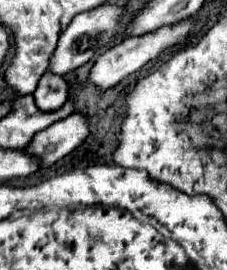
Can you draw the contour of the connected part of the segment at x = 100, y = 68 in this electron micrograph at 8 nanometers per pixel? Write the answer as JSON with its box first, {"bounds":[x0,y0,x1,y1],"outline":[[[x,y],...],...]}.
{"bounds":[89,18,193,90],"outline":[[[187,18],[185,22],[181,22],[181,24],[177,24],[177,26],[165,26],[165,28],[161,28],[161,30],[155,30],[153,34],[143,34],[143,36],[137,36],[137,38],[127,38],[127,40],[123,40],[121,44],[109,48],[105,54],[101,54],[101,56],[95,60],[95,64],[93,64],[91,72],[89,72],[89,82],[91,82],[97,90],[113,88],[117,82],[121,82],[121,80],[127,78],[129,74],[133,74],[133,72],[137,72],[141,66],[145,66],[149,60],[153,60],[155,56],[159,56],[161,50],[183,42],[183,40],[187,38],[191,26],[193,26],[193,18]]]}

